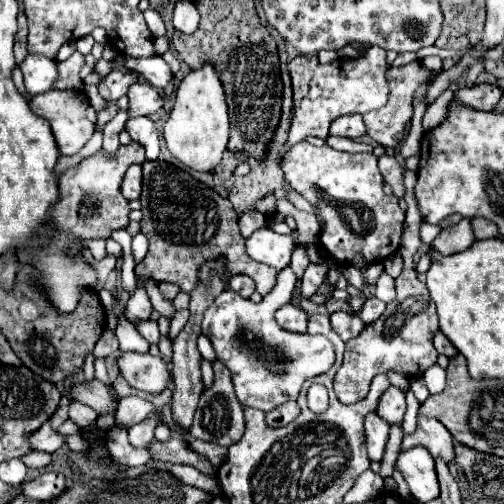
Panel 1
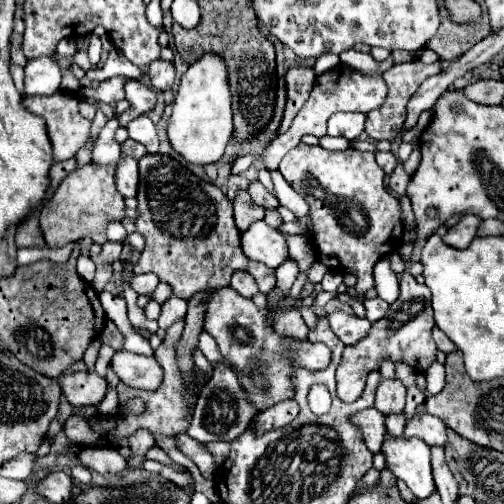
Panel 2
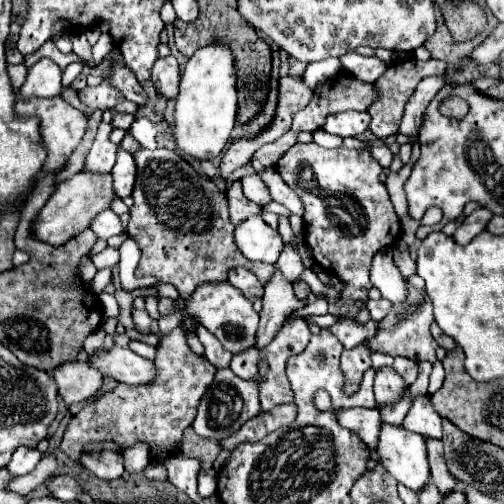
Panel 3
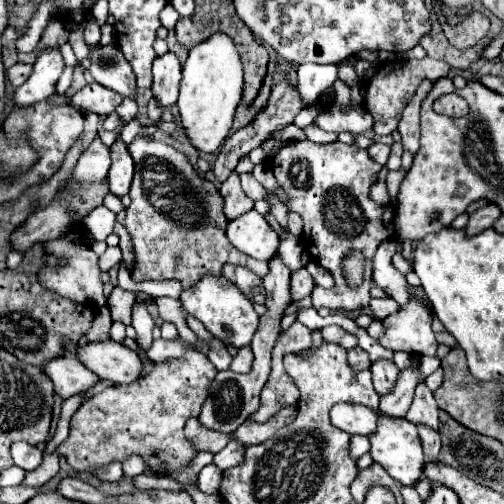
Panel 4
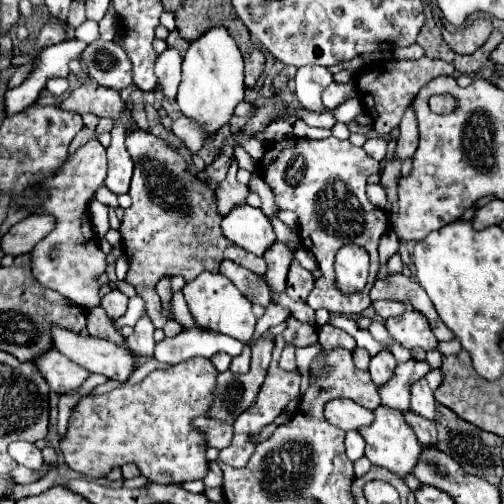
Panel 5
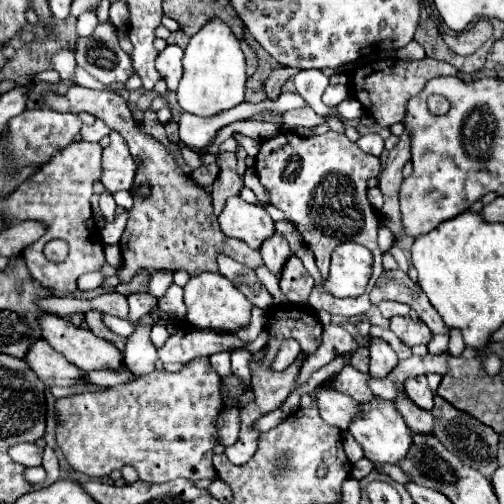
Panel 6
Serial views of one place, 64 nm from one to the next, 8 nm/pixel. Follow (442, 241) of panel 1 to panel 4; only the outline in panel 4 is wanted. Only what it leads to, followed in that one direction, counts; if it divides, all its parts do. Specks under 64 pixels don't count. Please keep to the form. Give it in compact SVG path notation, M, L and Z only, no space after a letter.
M486 204L480 210L472 212L470 220L468 220L468 226L466 226L468 236L470 234L474 236L474 234L478 234L478 232L482 232L486 228L492 228L492 224L500 218L500 214L502 214L502 210L496 204Z

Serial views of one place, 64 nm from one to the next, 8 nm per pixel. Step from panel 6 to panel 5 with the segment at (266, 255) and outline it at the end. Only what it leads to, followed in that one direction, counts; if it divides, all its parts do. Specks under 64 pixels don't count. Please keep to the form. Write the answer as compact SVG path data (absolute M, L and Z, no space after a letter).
M278 240L272 244L272 248L264 252L264 260L268 264L268 270L266 270L268 284L278 292L284 290L292 258L294 258L294 252L288 248L288 244Z

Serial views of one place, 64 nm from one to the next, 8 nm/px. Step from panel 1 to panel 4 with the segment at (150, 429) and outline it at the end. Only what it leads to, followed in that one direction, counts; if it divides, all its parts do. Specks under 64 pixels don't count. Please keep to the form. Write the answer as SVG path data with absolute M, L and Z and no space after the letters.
M132 456L124 462L124 476L126 478L134 478L142 472L144 472L144 462L140 462L140 456Z

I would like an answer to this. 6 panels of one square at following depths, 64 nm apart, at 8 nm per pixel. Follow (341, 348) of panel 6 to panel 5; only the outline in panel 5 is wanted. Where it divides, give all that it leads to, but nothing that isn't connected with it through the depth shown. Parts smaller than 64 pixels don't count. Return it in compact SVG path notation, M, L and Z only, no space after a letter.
M324 324L318 330L318 336L320 336L320 344L322 344L322 354L328 354L328 350L336 350L336 348L346 348L346 350L356 348L354 338L332 324Z

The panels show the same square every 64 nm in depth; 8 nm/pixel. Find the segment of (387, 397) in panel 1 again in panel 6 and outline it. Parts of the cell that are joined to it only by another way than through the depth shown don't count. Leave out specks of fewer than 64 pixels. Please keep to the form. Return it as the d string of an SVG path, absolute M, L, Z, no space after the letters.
M370 338L370 376L384 378L398 364L398 356L392 346L380 338Z

